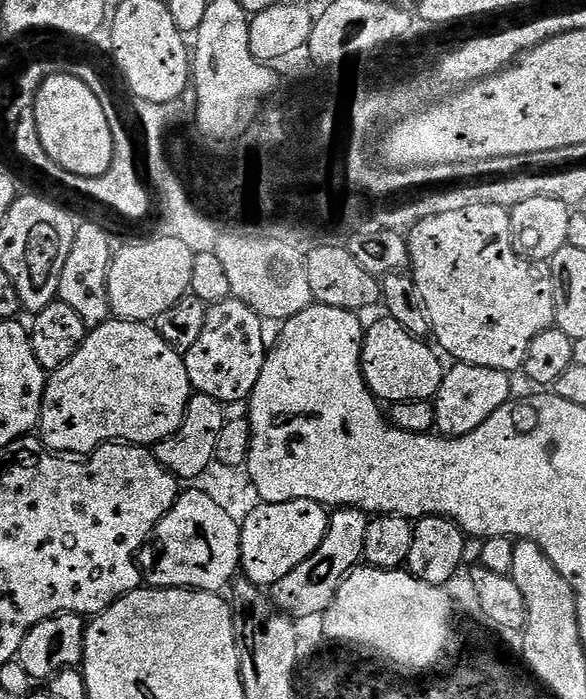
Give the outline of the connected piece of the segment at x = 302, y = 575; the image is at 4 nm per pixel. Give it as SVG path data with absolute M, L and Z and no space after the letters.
M360 508L335 509L328 522L326 538L322 538L322 546L318 546L318 550L314 550L314 554L310 554L310 558L306 558L306 562L302 562L302 566L290 570L290 574L286 574L286 578L271 585L270 595L276 601L276 607L293 618L327 612L344 579L364 559L369 519L369 513Z

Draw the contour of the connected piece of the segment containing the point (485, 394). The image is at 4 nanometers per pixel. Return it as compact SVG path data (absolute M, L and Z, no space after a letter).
M453 363L444 373L444 381L440 384L440 389L434 397L434 407L436 409L435 431L441 436L465 436L494 410L498 410L512 399L511 394L511 375L502 370L490 370L486 366L470 366L469 364Z

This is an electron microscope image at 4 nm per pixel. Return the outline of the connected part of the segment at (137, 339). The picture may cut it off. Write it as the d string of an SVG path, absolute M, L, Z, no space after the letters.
M110 318L91 329L82 346L78 346L78 354L47 377L38 432L44 447L76 458L87 457L101 444L113 442L155 446L178 430L193 395L183 355L173 350L151 323Z

